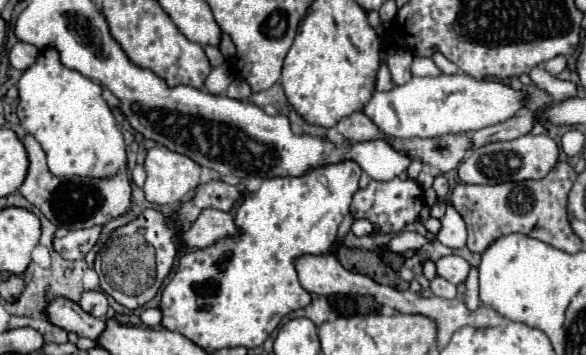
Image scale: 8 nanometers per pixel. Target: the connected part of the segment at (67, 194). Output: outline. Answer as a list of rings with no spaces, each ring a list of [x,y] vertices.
[[[25,136],[23,144],[31,164],[19,192],[33,206],[37,206],[45,214],[45,218],[53,222],[57,228],[79,230],[79,228],[101,226],[117,216],[123,216],[131,208],[131,178],[125,168],[111,178],[61,178],[49,172],[45,152],[33,136]]]

